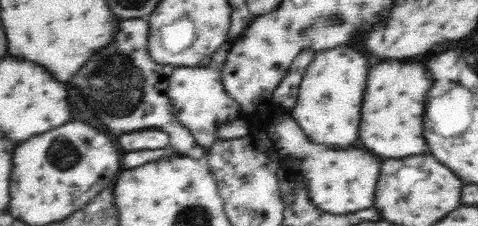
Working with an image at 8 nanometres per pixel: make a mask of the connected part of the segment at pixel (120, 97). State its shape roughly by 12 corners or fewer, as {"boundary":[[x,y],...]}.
{"boundary":[[147,18],[69,81],[115,135],[155,128],[170,149],[205,151],[173,116],[171,65],[148,49]]}

